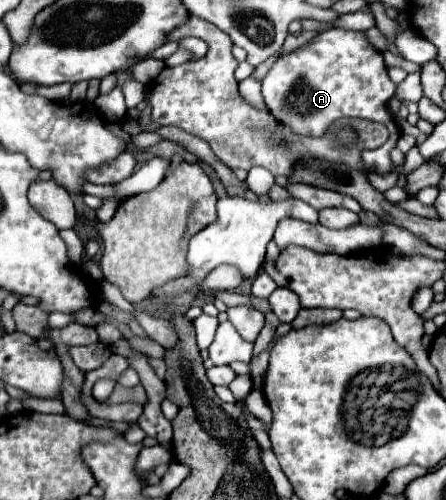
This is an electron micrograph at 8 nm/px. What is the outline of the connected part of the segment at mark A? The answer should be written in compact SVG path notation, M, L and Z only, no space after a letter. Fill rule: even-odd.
M344 29L324 31L310 43L280 55L262 79L262 97L270 113L300 135L322 137L332 121L342 117L362 117L384 123L390 131L390 139L386 143L388 153L384 147L378 147L374 151L364 151L362 155L366 167L376 173L390 173L394 167L390 161L390 149L396 147L400 129L394 117L388 117L386 107L394 93L396 85L388 77L382 53L366 41L366 33ZM364 65L386 75L364 75Z

